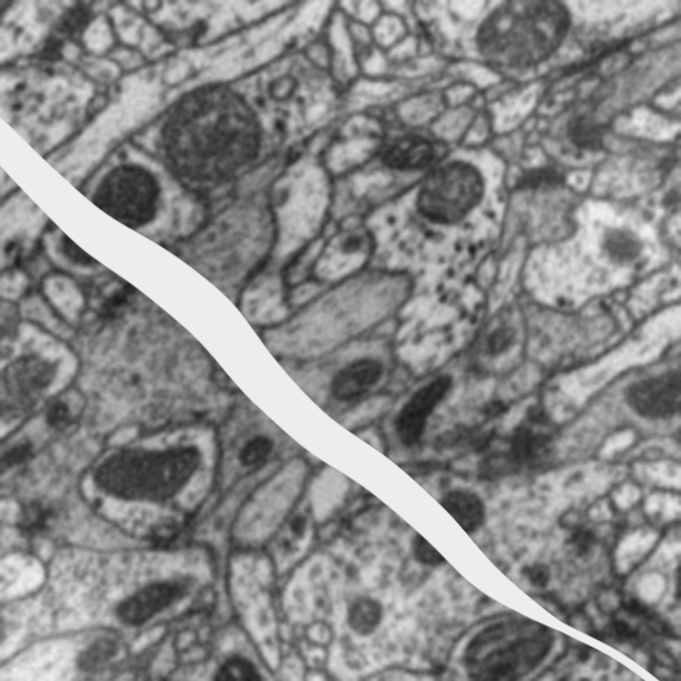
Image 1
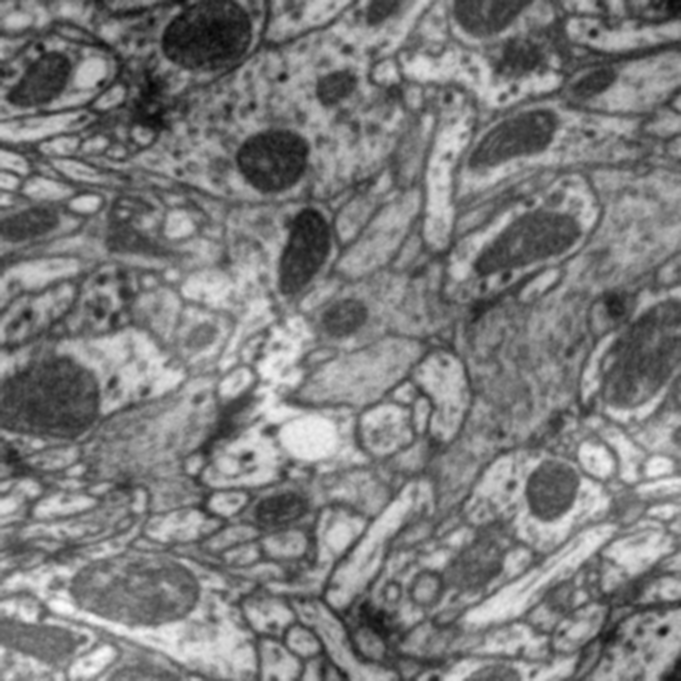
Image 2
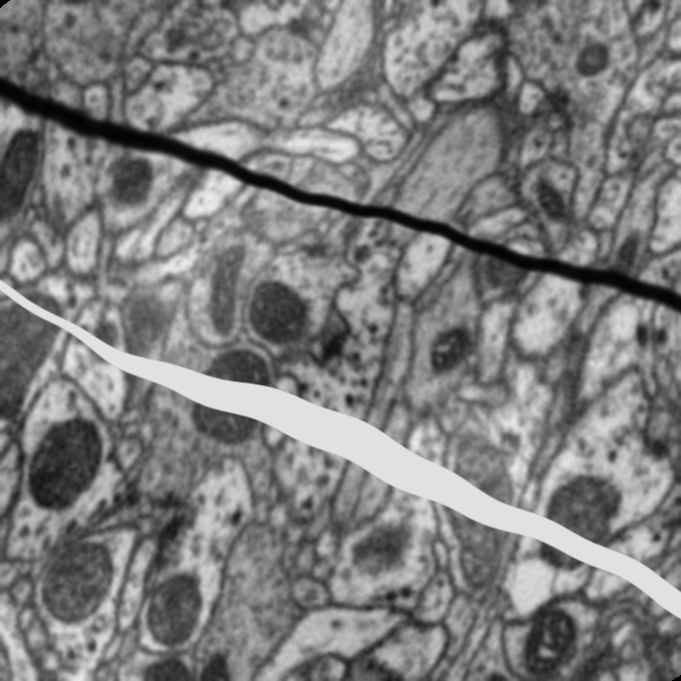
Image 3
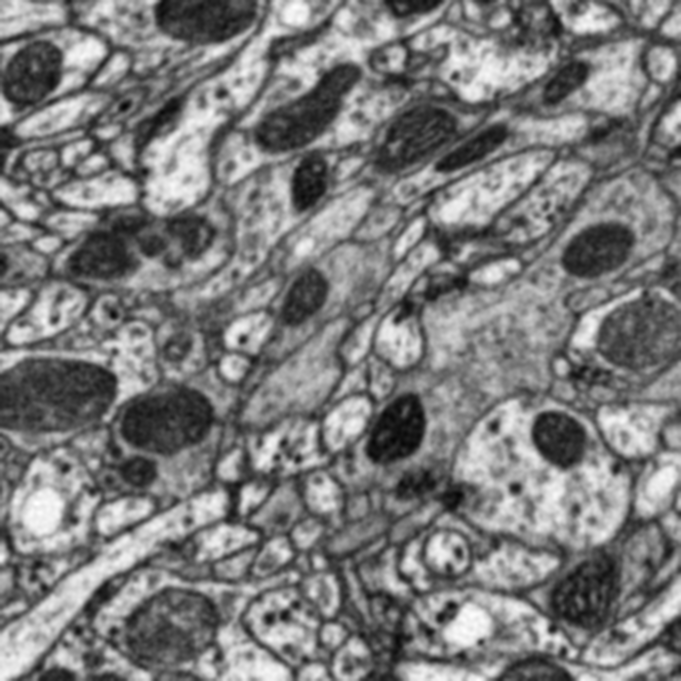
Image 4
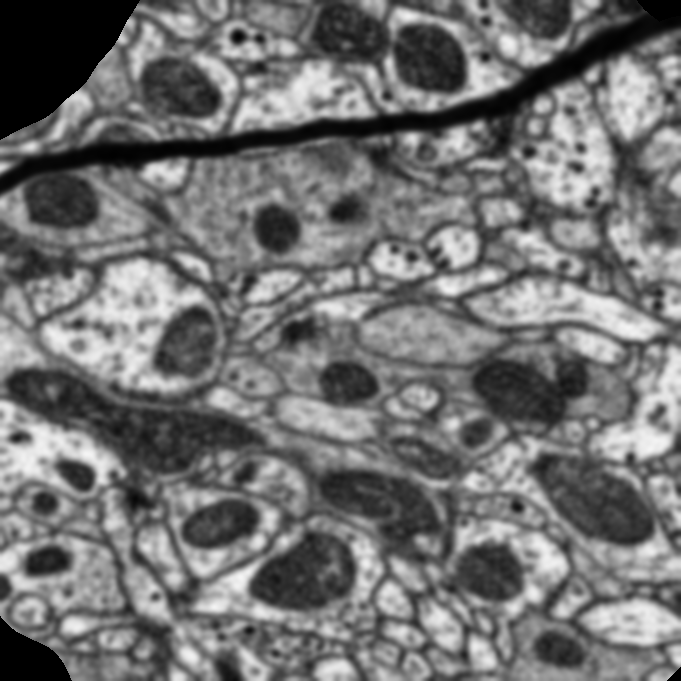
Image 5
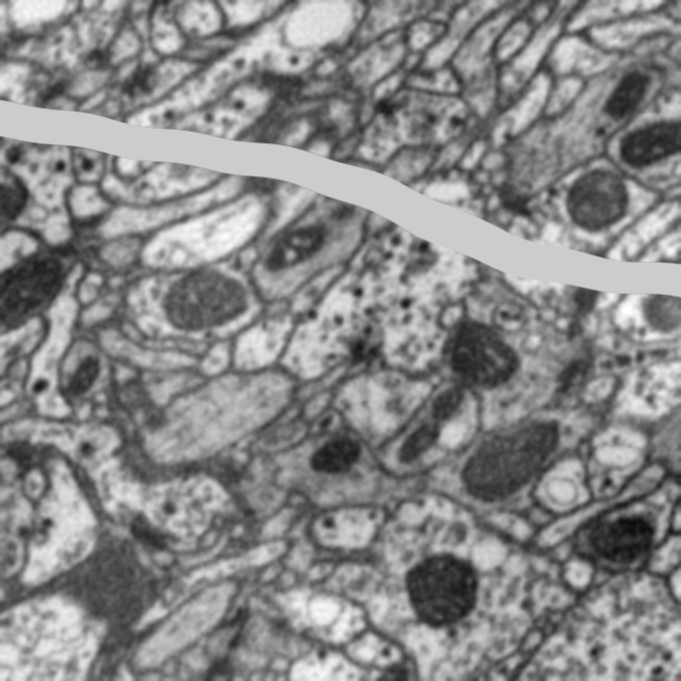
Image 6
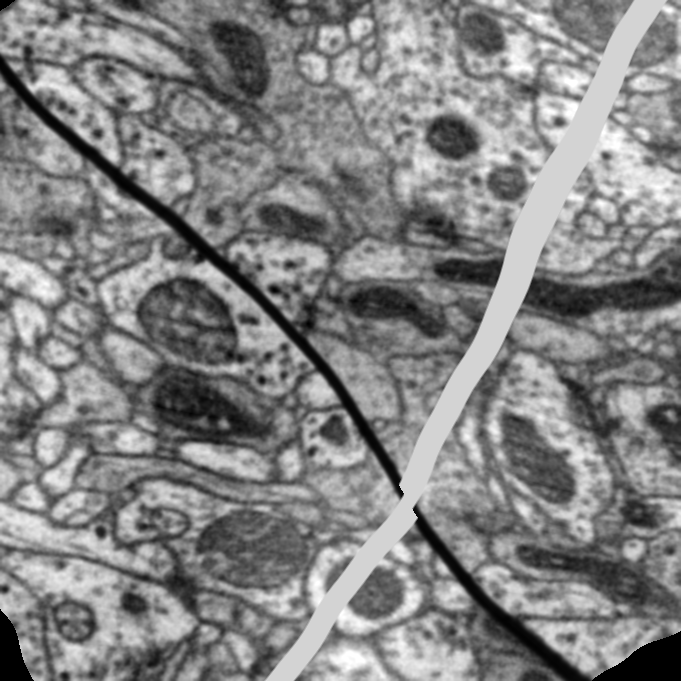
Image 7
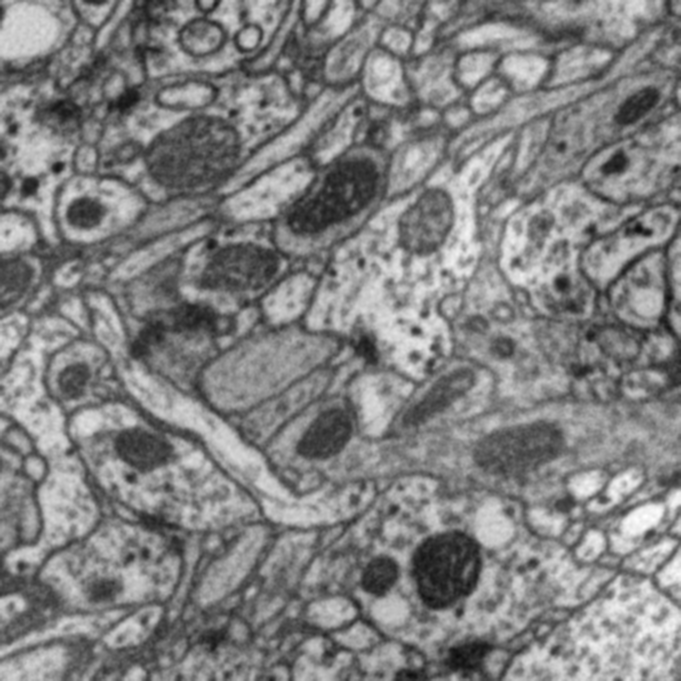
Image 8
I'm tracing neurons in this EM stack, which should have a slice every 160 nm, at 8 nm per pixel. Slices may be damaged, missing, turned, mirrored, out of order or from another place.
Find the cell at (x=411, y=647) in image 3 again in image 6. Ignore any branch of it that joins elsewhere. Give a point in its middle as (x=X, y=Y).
(x=420, y=34)

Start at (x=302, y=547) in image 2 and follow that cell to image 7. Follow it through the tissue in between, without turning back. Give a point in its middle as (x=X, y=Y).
(x=90, y=394)

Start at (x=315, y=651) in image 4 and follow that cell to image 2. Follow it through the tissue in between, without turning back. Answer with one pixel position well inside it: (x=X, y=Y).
(x=265, y=616)

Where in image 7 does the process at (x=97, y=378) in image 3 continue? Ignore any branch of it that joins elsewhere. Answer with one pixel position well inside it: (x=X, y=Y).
(x=311, y=64)

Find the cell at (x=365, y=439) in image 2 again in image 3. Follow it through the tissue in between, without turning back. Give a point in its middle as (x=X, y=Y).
(x=424, y=254)

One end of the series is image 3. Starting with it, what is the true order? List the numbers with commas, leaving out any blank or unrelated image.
3, 6, 8, 7, 1, 2, 4, 5

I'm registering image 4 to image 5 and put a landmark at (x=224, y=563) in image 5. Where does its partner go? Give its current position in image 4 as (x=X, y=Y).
(x=296, y=74)

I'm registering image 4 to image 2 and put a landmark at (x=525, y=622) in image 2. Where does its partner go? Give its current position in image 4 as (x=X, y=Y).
(x=558, y=624)

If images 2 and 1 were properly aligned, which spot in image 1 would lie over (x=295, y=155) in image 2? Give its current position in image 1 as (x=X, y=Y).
(x=400, y=553)

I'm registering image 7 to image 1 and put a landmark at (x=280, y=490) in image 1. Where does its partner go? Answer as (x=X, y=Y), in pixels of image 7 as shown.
(x=461, y=299)

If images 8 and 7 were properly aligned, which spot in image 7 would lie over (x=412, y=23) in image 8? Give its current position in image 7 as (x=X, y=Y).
(x=24, y=420)

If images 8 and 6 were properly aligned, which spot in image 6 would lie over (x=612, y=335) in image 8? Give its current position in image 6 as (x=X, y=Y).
(x=610, y=345)

